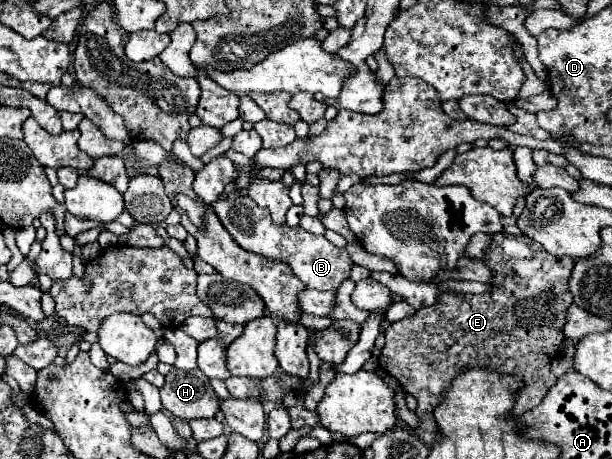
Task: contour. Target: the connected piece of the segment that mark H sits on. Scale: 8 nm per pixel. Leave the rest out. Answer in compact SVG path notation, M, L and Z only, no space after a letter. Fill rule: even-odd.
M173 368L161 388L161 402L167 412L185 420L213 418L219 410L219 400L199 368L191 372Z

